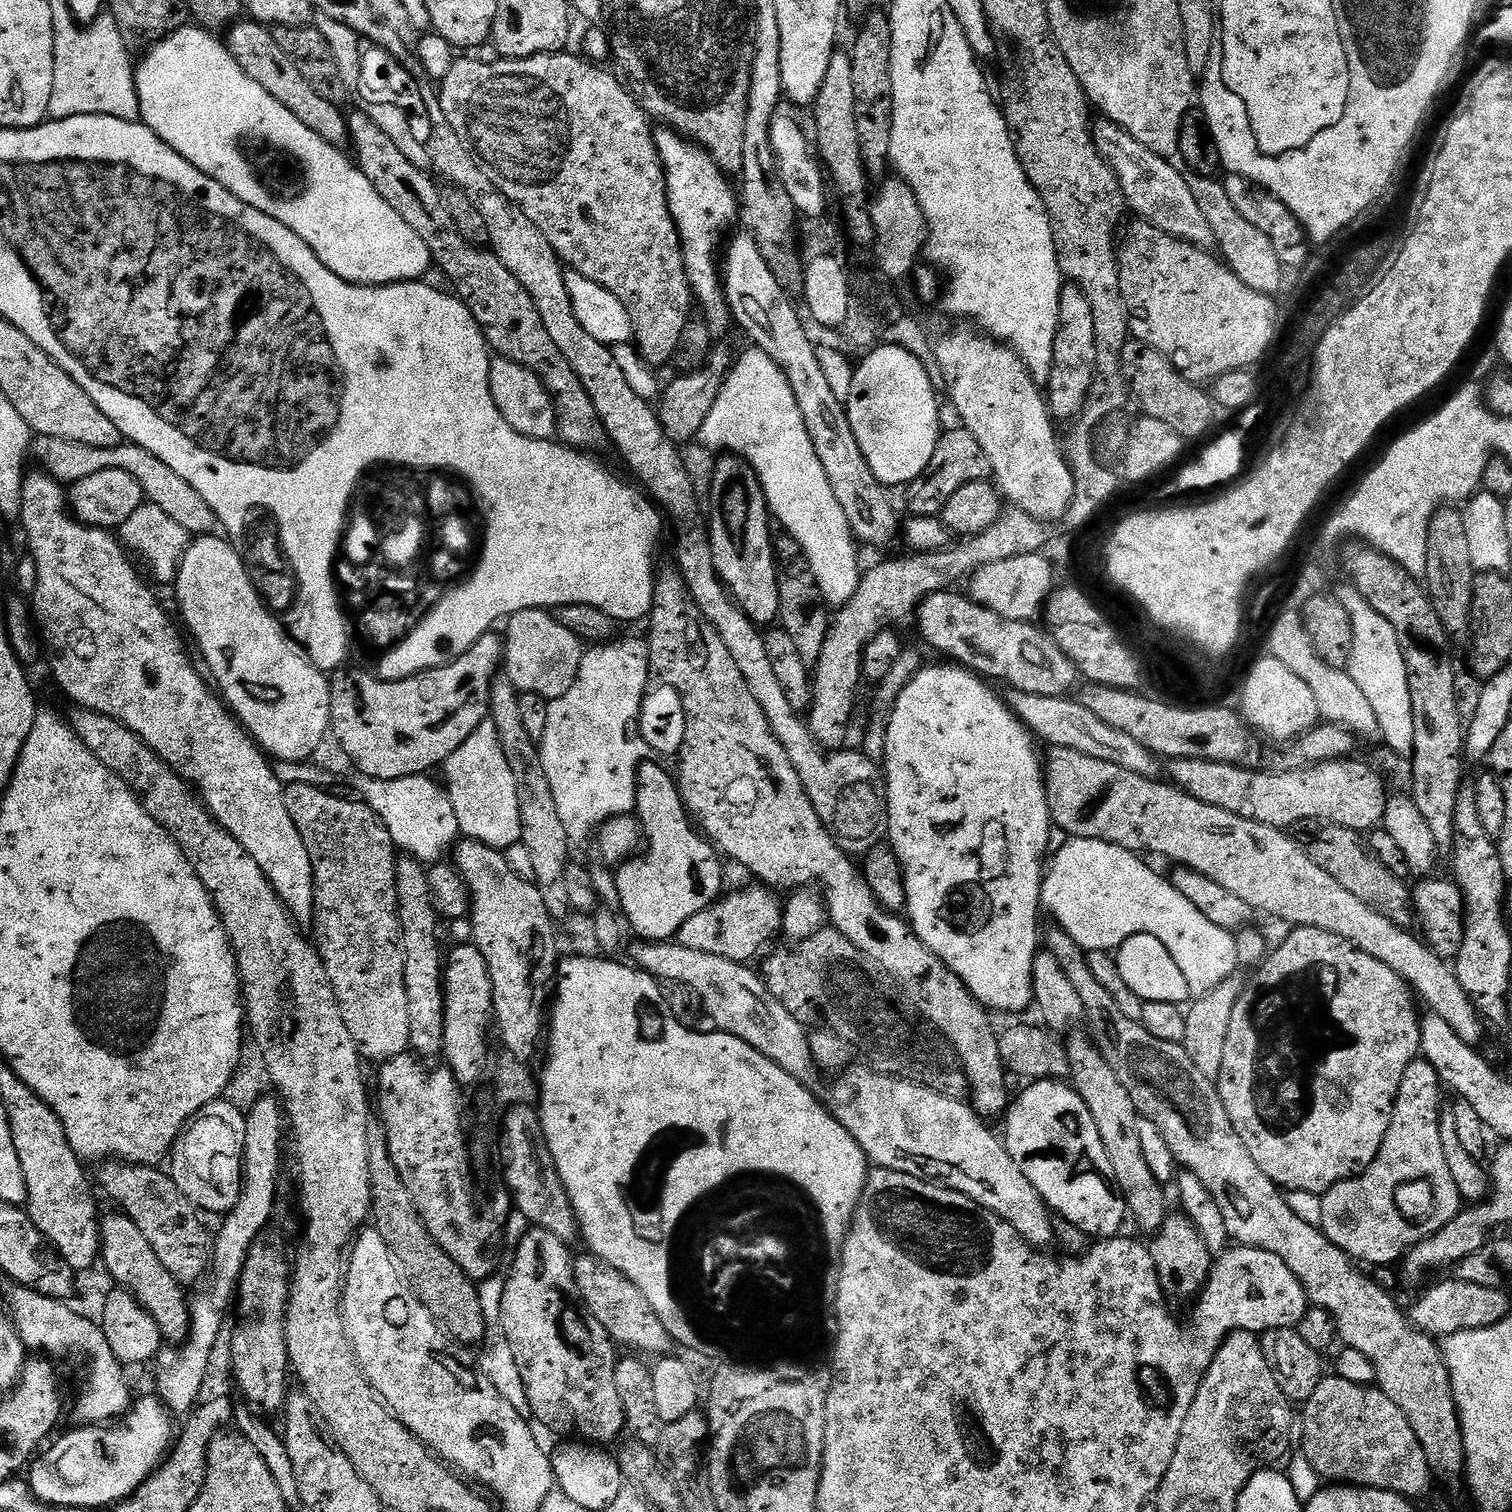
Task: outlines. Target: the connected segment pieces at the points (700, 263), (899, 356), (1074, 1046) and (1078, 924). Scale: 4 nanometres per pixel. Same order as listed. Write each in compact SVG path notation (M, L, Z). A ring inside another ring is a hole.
M657 127L654 135L656 149L664 167L668 205L680 235L688 284L692 287L695 303L704 311L702 319L708 324L713 337L720 338L726 335L728 327L731 329L734 324L732 311L728 308L728 299L724 296L722 264L718 257L726 237L737 227L736 220L738 224L742 216L738 192L734 184L728 181L731 179L718 166L718 162L714 162L714 158L705 148L680 133L673 132L671 128Z
M881 343L859 362L861 364L855 365L850 394L846 399L850 430L854 430L854 438L858 438L862 446L862 454L866 462L870 462L870 470L874 470L874 478L878 478L885 486L907 486L920 477L922 470L926 470L930 458L934 458L934 446L942 435L936 388L922 361L899 344Z
M1073 1031L1064 1044L1070 1062L1071 1081L1082 1102L1086 1102L1090 1118L1094 1118L1094 1126L1098 1126L1102 1146L1106 1146L1106 1158L1110 1158L1114 1178L1128 1204L1131 1223L1136 1223L1144 1232L1155 1234L1164 1225L1164 1220L1170 1214L1170 1208L1164 1201L1165 1185L1159 1184L1154 1178L1154 1173L1146 1162L1146 1154L1142 1151L1142 1134L1138 1134L1138 1122L1142 1118L1140 1111L1134 1106L1126 1086L1118 1082L1118 1074L1110 1070L1110 1062L1106 1062L1095 1040L1087 1031L1080 1031Z
M1068 838L1065 841L1047 865L1040 899L1047 915L1049 912L1056 919L1053 921L1064 928L1085 953L1119 950L1132 936L1150 934L1170 950L1170 958L1178 962L1178 970L1182 970L1186 986L1190 986L1192 996L1196 998L1205 996L1234 975L1238 968L1235 935L1222 930L1222 926L1214 926L1210 918L1202 915L1202 910L1197 910L1183 894L1178 894L1171 879L1164 877L1163 880L1150 865L1140 861L1143 859L1137 853L1122 846L1094 838Z

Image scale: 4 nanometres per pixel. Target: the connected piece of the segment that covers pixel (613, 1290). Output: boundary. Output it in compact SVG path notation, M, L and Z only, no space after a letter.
M591 1254L583 1255L577 1255L574 1260L574 1278L580 1291L580 1299L588 1312L598 1322L602 1322L606 1334L610 1334L621 1349L628 1348L624 1350L631 1350L645 1357L652 1356L651 1358L669 1355L674 1348L672 1335L668 1333L666 1326L662 1326L662 1318L654 1314L654 1306L646 1302L646 1294L642 1294L642 1290L638 1290L638 1286L630 1282L630 1278L626 1278L604 1261L597 1260Z

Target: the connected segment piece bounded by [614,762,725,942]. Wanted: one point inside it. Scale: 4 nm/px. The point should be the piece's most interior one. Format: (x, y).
(679, 875)

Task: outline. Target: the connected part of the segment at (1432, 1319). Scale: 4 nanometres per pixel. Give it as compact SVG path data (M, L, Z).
M1455 1278L1444 1280L1428 1288L1412 1304L1412 1327L1433 1338L1453 1336L1466 1330L1489 1328L1510 1315L1507 1291L1486 1286L1474 1286L1474 1282L1462 1282Z

